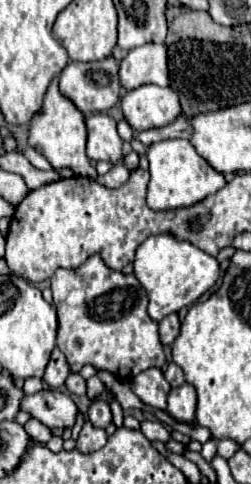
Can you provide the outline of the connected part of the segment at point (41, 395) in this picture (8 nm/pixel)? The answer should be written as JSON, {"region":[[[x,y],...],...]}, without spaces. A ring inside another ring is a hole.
{"region":[[[41,390],[37,394],[25,396],[21,410],[29,412],[31,418],[43,422],[51,430],[73,428],[77,420],[77,406],[69,394],[57,390]]]}

